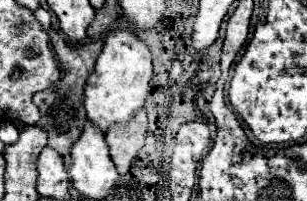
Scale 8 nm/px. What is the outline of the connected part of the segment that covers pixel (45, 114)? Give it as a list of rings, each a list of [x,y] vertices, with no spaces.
[[[49,31],[49,39],[51,39],[55,55],[57,55],[57,59],[61,63],[63,75],[61,75],[61,79],[57,83],[53,83],[53,87],[35,93],[33,101],[37,103],[37,107],[41,111],[41,119],[39,119],[37,125],[41,129],[45,129],[47,135],[49,135],[47,145],[51,149],[55,149],[61,157],[67,157],[71,153],[71,147],[79,139],[85,123],[87,123],[87,115],[85,115],[85,107],[83,107],[83,89],[85,89],[89,73],[93,73],[93,69],[95,69],[95,61],[97,61],[97,57],[101,53],[103,41],[97,39],[97,41],[91,41],[91,43],[85,43],[81,47],[69,47],[63,41],[63,37],[57,35],[55,31]]]

